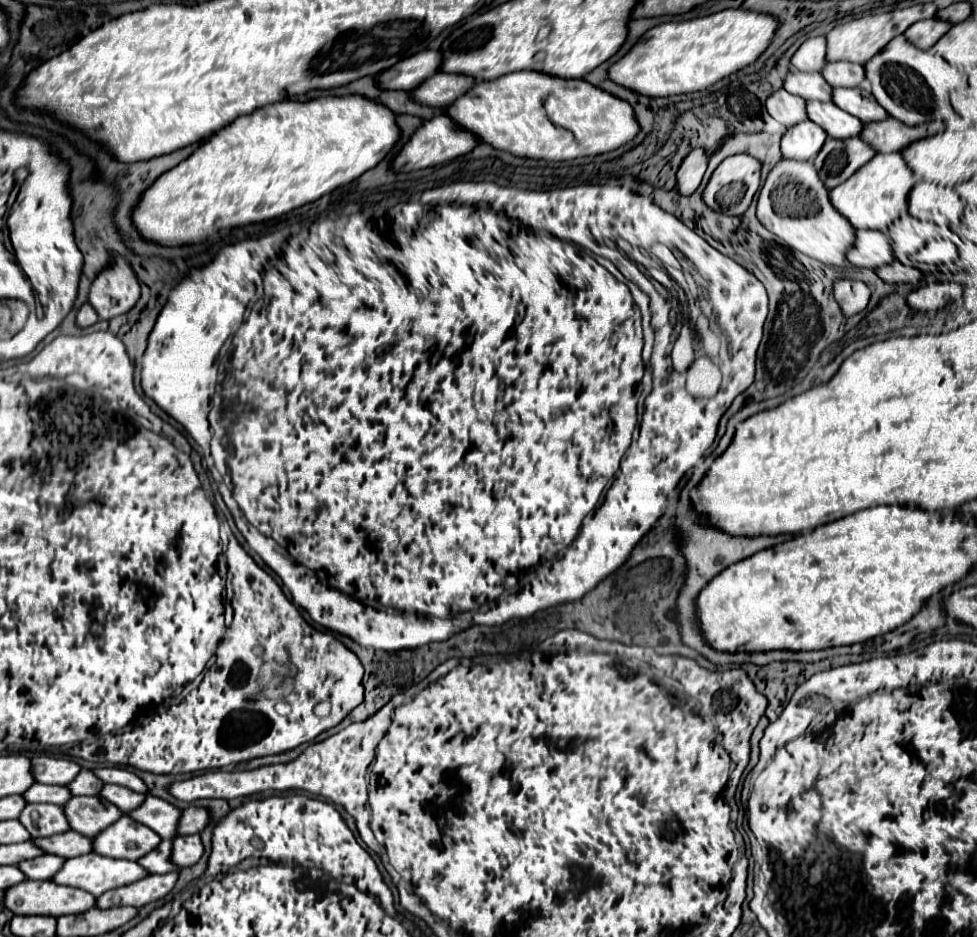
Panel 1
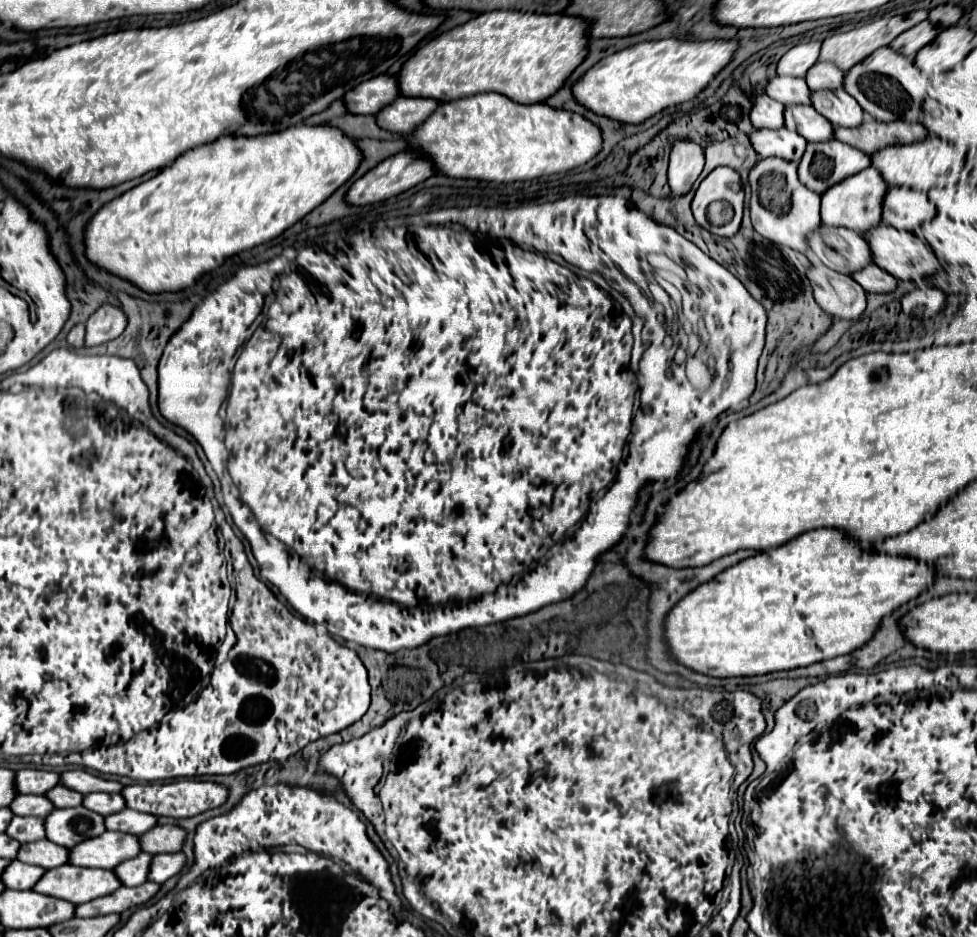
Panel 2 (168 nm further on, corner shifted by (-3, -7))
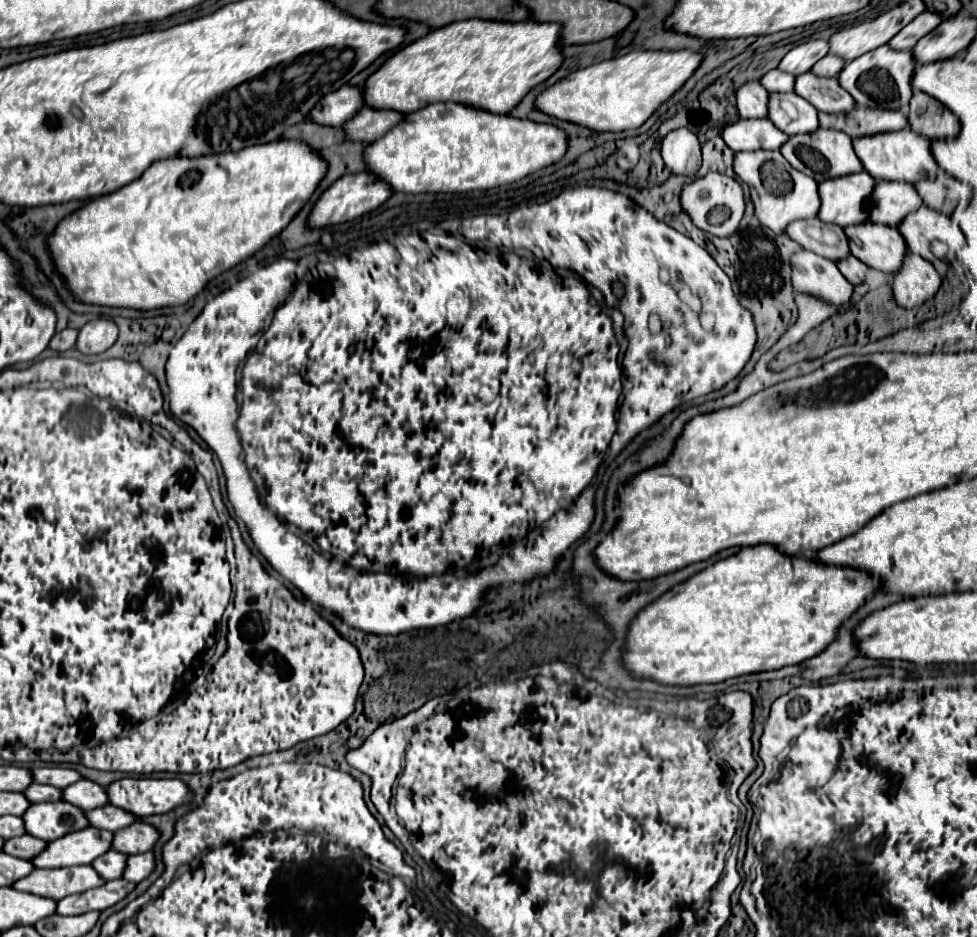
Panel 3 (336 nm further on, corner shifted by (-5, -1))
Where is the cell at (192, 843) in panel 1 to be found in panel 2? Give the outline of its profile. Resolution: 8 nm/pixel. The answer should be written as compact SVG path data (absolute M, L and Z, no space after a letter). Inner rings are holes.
M166 853L166 855L154 855L152 859L152 869L148 875L148 881L164 883L172 875L176 875L184 865L184 855L182 853Z

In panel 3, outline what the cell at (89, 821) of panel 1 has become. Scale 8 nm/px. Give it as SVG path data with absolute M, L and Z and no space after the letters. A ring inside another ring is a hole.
M68 801L34 803L34 807L30 807L30 811L26 811L24 815L24 823L28 835L44 839L48 843L72 831L90 827L86 813Z

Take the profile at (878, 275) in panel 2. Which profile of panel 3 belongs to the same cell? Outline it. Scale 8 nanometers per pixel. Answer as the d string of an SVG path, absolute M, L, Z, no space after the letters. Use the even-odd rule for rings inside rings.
M846 257L846 259L840 259L838 263L838 269L842 271L842 275L852 283L852 285L862 285L864 279L866 279L866 271L870 269L868 265L864 265L862 261L858 261L856 257Z

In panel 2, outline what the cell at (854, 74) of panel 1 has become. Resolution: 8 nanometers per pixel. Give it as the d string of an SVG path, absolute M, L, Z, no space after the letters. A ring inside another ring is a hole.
M816 63L806 73L806 83L812 91L838 89L842 87L842 81L844 81L844 71L840 71L832 63Z

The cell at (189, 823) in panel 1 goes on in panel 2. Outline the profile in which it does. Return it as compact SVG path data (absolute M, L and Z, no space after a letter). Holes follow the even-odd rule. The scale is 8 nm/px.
M156 825L148 833L140 835L140 849L144 853L176 853L182 849L186 831L176 825Z

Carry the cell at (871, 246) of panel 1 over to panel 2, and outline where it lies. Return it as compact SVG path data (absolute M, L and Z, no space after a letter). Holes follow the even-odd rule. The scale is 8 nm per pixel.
M820 227L808 235L808 249L830 269L852 275L872 263L870 247L864 237L844 227ZM832 255L838 255L842 263L836 263Z

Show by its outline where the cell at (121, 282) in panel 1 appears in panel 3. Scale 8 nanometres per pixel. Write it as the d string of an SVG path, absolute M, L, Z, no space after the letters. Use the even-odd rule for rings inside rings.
M94 319L94 321L88 321L80 329L76 347L84 355L96 355L96 353L102 353L108 347L112 347L116 337L118 337L118 327L116 327L114 321L110 321L110 319Z

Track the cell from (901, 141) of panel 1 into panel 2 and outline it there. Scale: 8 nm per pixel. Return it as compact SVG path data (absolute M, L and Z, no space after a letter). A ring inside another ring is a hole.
M876 119L866 121L860 127L834 127L834 139L844 141L864 153L872 153L874 149L886 147L886 145L896 145L896 125L894 123L880 123Z

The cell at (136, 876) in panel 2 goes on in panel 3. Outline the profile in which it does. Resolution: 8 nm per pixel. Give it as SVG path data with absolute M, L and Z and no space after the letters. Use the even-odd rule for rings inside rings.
M108 851L106 855L102 855L102 859L96 859L92 863L92 867L98 871L98 875L102 875L106 881L112 879L122 879L124 869L126 869L126 861L128 855L120 853L120 851Z

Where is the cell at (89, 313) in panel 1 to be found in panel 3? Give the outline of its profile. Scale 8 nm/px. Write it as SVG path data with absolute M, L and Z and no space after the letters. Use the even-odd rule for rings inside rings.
M64 329L64 331L60 331L60 333L56 333L52 337L50 347L54 351L60 351L62 353L62 351L66 351L66 349L70 349L70 347L76 345L76 337L78 337L78 331L76 329Z

